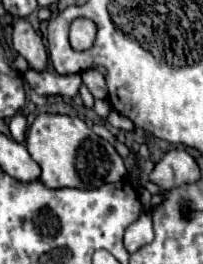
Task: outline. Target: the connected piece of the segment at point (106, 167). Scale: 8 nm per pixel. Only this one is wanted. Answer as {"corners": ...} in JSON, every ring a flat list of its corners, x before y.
{"corners":[[39,114,25,136,25,146,31,158,41,166,39,180,47,188,79,188,93,190,105,182,119,182,125,178,127,168,115,146,99,138,81,118,61,114]]}

